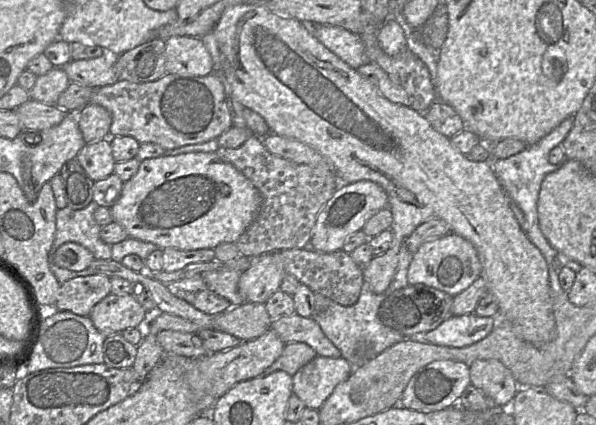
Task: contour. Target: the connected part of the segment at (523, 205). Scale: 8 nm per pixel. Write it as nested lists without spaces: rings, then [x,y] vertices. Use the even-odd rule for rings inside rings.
[[[574,115],[563,120],[555,129],[553,129],[548,135],[542,138],[539,142],[532,146],[528,146],[525,150],[512,155],[504,159],[492,158],[492,169],[502,186],[504,192],[510,199],[513,205],[518,206],[518,208],[523,213],[523,221],[521,228],[526,233],[532,244],[541,252],[545,261],[547,262],[549,269],[549,286],[552,296],[565,295],[567,292],[563,291],[559,284],[559,270],[553,267],[554,258],[557,257],[558,251],[555,250],[548,240],[543,235],[538,219],[537,203],[541,184],[544,178],[554,171],[560,169],[564,162],[560,162],[557,165],[553,165],[549,162],[548,157],[550,151],[556,147],[560,146],[564,139],[567,137],[571,131],[574,124]]]

